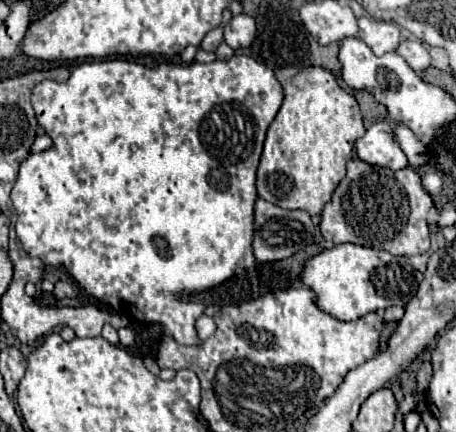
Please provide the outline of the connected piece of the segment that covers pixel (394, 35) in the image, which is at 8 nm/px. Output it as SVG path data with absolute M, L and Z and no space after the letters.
M361 17L359 19L359 39L363 39L375 55L383 55L389 51L395 51L401 35L397 23L385 23Z

